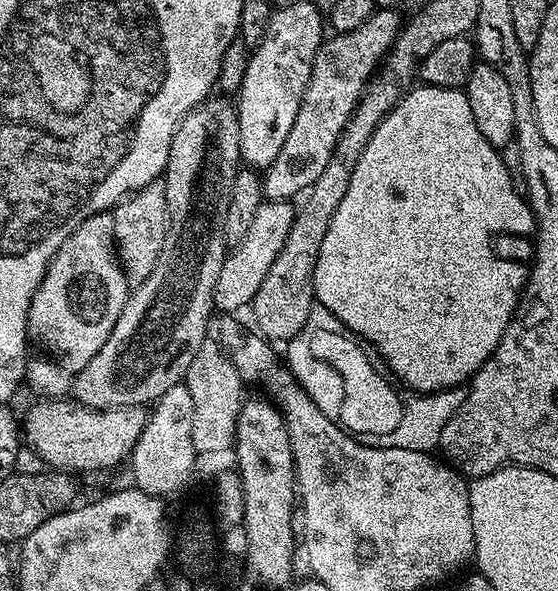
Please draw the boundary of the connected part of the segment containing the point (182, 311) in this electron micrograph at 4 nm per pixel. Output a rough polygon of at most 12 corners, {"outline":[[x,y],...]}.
{"outline":[[205,98],[162,175],[168,231],[70,394],[155,403],[209,337],[242,168]]}

